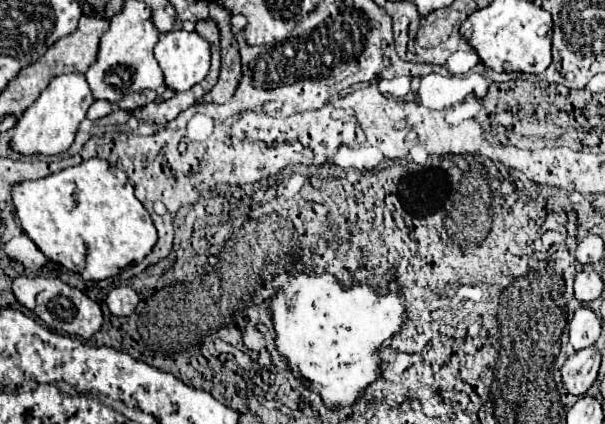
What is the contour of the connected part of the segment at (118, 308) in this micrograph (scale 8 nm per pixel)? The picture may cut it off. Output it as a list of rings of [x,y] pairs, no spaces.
[[[115,287],[109,295],[107,295],[107,307],[113,315],[117,317],[127,317],[135,311],[135,305],[139,303],[137,293],[131,287]]]

